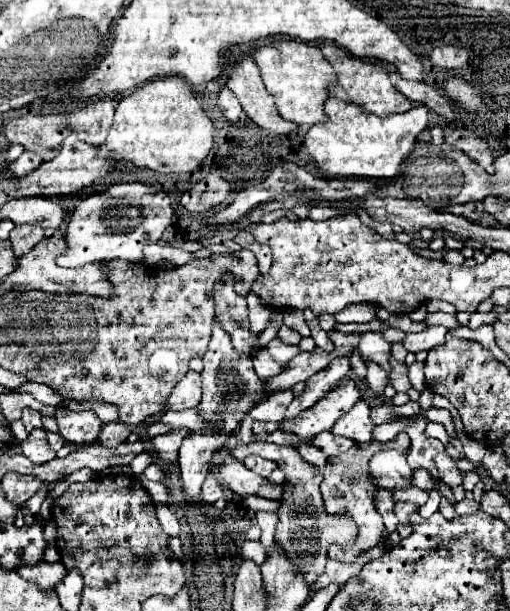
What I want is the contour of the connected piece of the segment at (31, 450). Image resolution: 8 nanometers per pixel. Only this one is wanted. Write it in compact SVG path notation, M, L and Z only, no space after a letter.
M34 429L30 433L30 437L24 443L20 443L20 449L34 465L48 463L48 461L52 461L56 457L56 451L50 447L44 429Z

